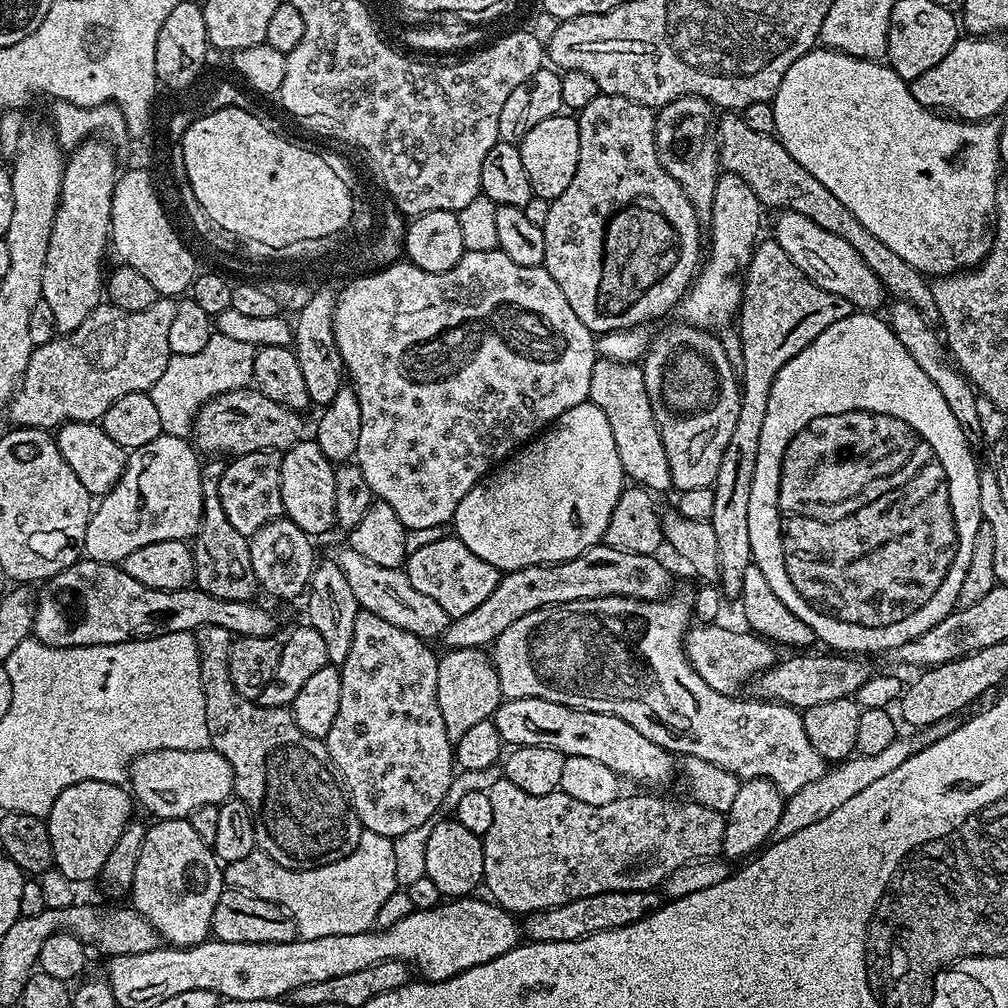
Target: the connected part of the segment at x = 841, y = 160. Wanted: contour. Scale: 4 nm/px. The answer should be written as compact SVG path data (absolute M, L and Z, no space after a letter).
M823 46L813 48L805 56L798 58L798 62L790 66L790 70L786 70L786 78L782 78L782 86L778 86L776 97L770 103L774 110L774 135L786 146L786 150L790 150L790 158L794 158L798 166L810 170L810 174L814 174L814 178L818 178L818 182L822 182L822 186L826 186L826 190L830 190L830 194L834 194L834 198L838 198L838 202L842 202L842 206L846 206L850 214L854 214L854 218L858 218L858 222L862 222L862 226L866 226L866 230L870 230L870 234L874 234L874 238L882 242L882 246L890 246L890 250L894 250L898 258L906 258L906 262L910 262L914 270L929 278L952 276L956 272L978 267L988 257L988 251L992 249L996 219L996 185L1002 172L999 119L965 122L959 118L945 118L922 107L914 98L909 81L903 80L887 63L854 58L847 56L845 52L833 52Z

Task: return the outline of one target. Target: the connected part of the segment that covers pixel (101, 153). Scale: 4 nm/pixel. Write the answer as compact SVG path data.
M100 138L83 140L77 148L71 149L64 166L62 190L60 191L60 208L54 218L50 234L50 246L46 250L46 266L42 270L41 300L54 310L54 326L57 333L63 334L78 330L92 311L102 303L102 289L106 284L104 270L104 251L109 251L112 235L112 195L116 189L118 167L116 156L112 153L113 145Z

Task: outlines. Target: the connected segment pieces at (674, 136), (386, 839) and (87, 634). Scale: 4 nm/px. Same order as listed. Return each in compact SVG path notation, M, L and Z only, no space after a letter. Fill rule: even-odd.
M683 96L665 104L655 113L655 117L656 149L666 174L670 174L670 178L674 178L678 186L682 186L686 198L690 198L694 206L698 219L701 222L711 221L714 186L722 174L720 146L716 142L718 116L713 105L703 100L701 96Z
M361 831L356 849L338 862L314 870L290 870L278 866L262 851L246 854L238 862L223 865L224 883L285 908L303 939L334 934L367 932L380 916L384 903L396 892L396 848L393 837Z
M81 558L58 575L43 581L32 619L35 639L55 648L121 644L127 640L149 640L155 636L195 633L202 626L222 626L233 637L276 636L276 616L260 602L214 598L200 588L154 590L130 578L123 567Z

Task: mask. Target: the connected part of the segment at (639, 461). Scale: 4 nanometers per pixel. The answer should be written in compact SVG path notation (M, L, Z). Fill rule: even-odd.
M597 358L590 378L588 400L596 404L598 410L606 414L606 422L610 422L610 434L625 477L633 485L646 488L653 494L669 491L672 488L670 462L666 462L666 446L662 446L660 431L654 422L654 410L650 410L643 367L636 362Z

